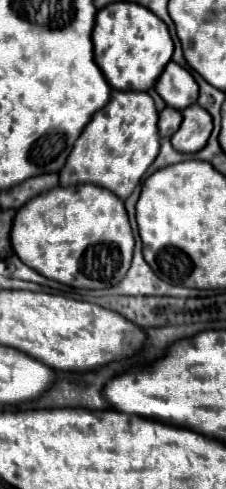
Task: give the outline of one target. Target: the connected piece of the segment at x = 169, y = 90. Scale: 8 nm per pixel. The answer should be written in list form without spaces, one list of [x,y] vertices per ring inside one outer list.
[[[175,61],[167,63],[155,89],[169,107],[177,107],[179,111],[193,105],[199,97],[199,87],[197,87],[193,75],[187,69],[183,69],[181,65],[177,65]]]

